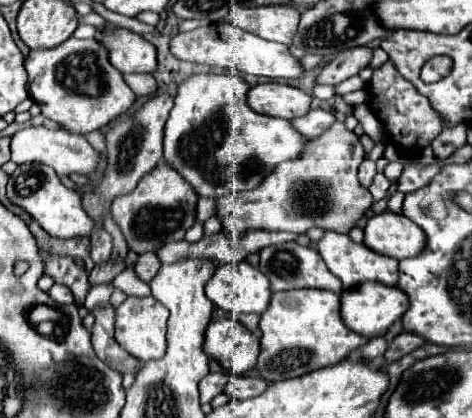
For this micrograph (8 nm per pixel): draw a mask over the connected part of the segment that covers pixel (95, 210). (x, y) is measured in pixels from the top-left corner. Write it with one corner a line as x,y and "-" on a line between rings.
156,94
136,114
118,120
110,128
110,132
106,134
106,142
108,142
108,170
106,170
106,176
102,178
102,182
92,192
82,194
84,210
96,220
96,228
94,228
94,232
90,236
90,240
92,240
90,254
92,254
94,264
104,264
110,258
110,252
112,252
112,236
106,234
100,228
100,216
112,204
112,200
116,196
132,192
136,188
138,180
144,174
148,174
158,164
158,160
162,158
164,124
166,124
168,112
172,110
172,104
174,104
172,96
168,96
168,94
164,94
164,96

